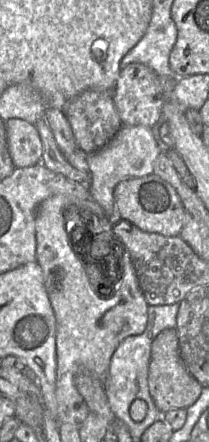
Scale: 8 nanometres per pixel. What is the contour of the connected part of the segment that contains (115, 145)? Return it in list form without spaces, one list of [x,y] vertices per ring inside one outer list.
[[[122,125],[117,134],[101,149],[88,153],[91,197],[102,207],[108,217],[116,217],[114,188],[123,180],[153,174],[154,162],[162,149],[154,138],[152,129],[142,125]]]

